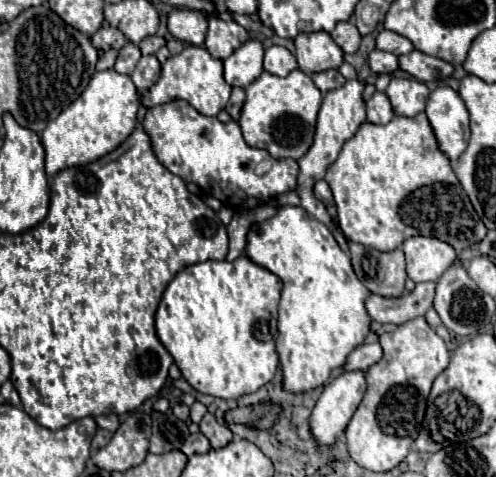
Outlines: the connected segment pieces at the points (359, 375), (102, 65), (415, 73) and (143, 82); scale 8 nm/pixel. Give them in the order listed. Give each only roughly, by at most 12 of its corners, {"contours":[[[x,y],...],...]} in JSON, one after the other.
{"contours":[[[362,371],[340,373],[318,397],[310,433],[332,447],[360,405]],[[114,49],[102,53],[96,70],[112,68],[118,52]],[[422,51],[398,57],[400,69],[422,83],[446,81],[454,67]],[[140,57],[130,79],[142,91],[158,81],[158,59]]]}

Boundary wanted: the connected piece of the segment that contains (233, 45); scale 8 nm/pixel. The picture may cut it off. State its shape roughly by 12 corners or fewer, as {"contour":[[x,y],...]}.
{"contour":[[208,19],[206,49],[226,59],[248,33],[236,21]]}

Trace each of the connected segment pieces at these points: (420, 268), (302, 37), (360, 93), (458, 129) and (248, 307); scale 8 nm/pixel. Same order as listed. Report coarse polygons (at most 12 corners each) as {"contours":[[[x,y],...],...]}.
{"contours":[[[410,237],[402,249],[414,283],[438,281],[456,257],[436,237]],[[326,31],[294,39],[302,71],[338,69],[342,49]],[[358,79],[324,95],[310,151],[298,161],[302,207],[348,253],[348,239],[312,195],[366,121]],[[448,85],[436,87],[426,115],[438,149],[454,163],[464,153],[468,111]],[[248,257],[184,267],[156,333],[200,393],[278,371],[280,279]]]}

